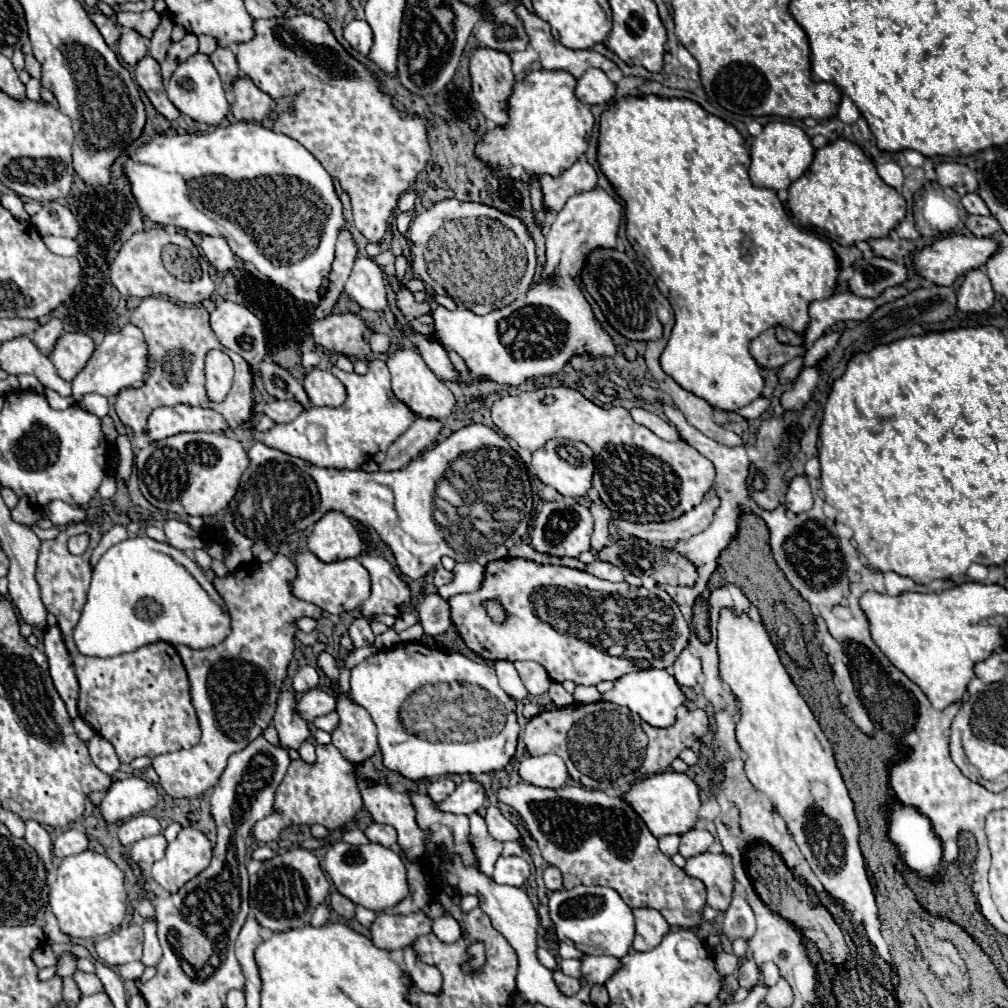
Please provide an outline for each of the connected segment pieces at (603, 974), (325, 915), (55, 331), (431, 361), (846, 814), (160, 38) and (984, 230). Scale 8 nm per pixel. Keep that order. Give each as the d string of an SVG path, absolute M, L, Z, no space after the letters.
M583 956L581 964L583 978L589 984L605 984L621 968L621 960L613 956Z
M319 904L313 918L311 918L311 926L323 926L329 920L329 906L327 904Z
M51 318L49 322L41 324L35 332L33 332L33 344L45 354L49 356L53 352L53 346L57 342L57 338L61 336L63 332L63 326L61 326L61 320L59 318Z
M403 326L407 340L411 340L415 344L415 348L419 348L425 364L435 372L435 376L439 376L445 382L457 382L459 380L459 372L453 368L447 352L443 350L443 346L433 340L433 336L421 336L411 332L407 326Z
M727 608L721 610L717 648L721 680L731 686L741 704L737 742L749 756L745 764L747 778L769 798L777 814L785 820L793 840L825 890L865 924L873 924L865 926L865 930L874 945L874 935L881 934L875 894L865 876L865 858L859 850L859 826L853 802L847 796L847 786L835 764L829 740L791 682L761 622Z
M165 16L159 24L159 28L155 30L153 38L151 38L151 46L149 46L149 54L161 64L167 56L167 50L171 46L171 28L173 28L173 22Z
M969 216L967 218L967 228L975 234L975 236L991 236L993 232L997 232L1001 226L993 216Z

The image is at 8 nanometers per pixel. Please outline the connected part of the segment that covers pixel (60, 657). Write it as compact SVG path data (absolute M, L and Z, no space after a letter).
M57 626L47 628L43 644L45 644L45 654L47 654L47 660L49 660L49 672L51 672L53 684L57 688L61 700L67 704L71 718L77 718L79 716L79 712L77 712L79 684L77 684L73 662L69 658L69 652L65 648L63 636L61 636Z

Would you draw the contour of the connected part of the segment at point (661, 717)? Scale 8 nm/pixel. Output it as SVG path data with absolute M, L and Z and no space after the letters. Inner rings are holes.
M649 668L649 670L625 674L623 678L615 680L613 690L605 692L603 694L603 700L615 702L619 706L627 706L633 714L639 714L641 720L645 720L647 724L651 724L655 728L669 728L669 726L675 724L677 708L685 702L685 694L679 688L677 680L667 670Z

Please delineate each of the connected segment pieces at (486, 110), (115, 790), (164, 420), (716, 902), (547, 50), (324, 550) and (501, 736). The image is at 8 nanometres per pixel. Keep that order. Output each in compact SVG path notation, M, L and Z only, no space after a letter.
M485 46L473 48L469 54L469 76L471 76L473 100L477 102L483 116L487 120L491 120L493 124L503 126L507 122L505 102L507 102L507 96L511 94L511 88L515 84L515 76L511 72L511 58L507 56L507 52L485 48Z
M131 776L125 780L117 780L107 790L107 796L101 800L101 814L109 824L113 824L149 812L157 802L157 788L143 778Z
M177 404L153 410L149 416L147 434L155 442L181 432L223 432L227 428L229 428L227 422L215 410Z
M703 852L687 860L685 872L707 886L707 904L725 912L733 898L733 862L729 854Z
M523 4L515 6L515 14L523 22L523 28L529 36L529 44L539 52L543 70L563 70L573 78L579 78L591 66L601 68L603 72L617 68L615 62L611 62L595 50L571 50L563 46L559 40L551 36L549 24L533 12L529 12Z
M327 512L309 534L307 548L323 562L337 562L357 558L363 542L347 516L341 512Z
M419 642L381 650L351 670L351 696L371 714L377 726L383 764L409 780L503 770L515 756L519 736L515 700L499 686L493 666L473 662L459 652L433 650Z

